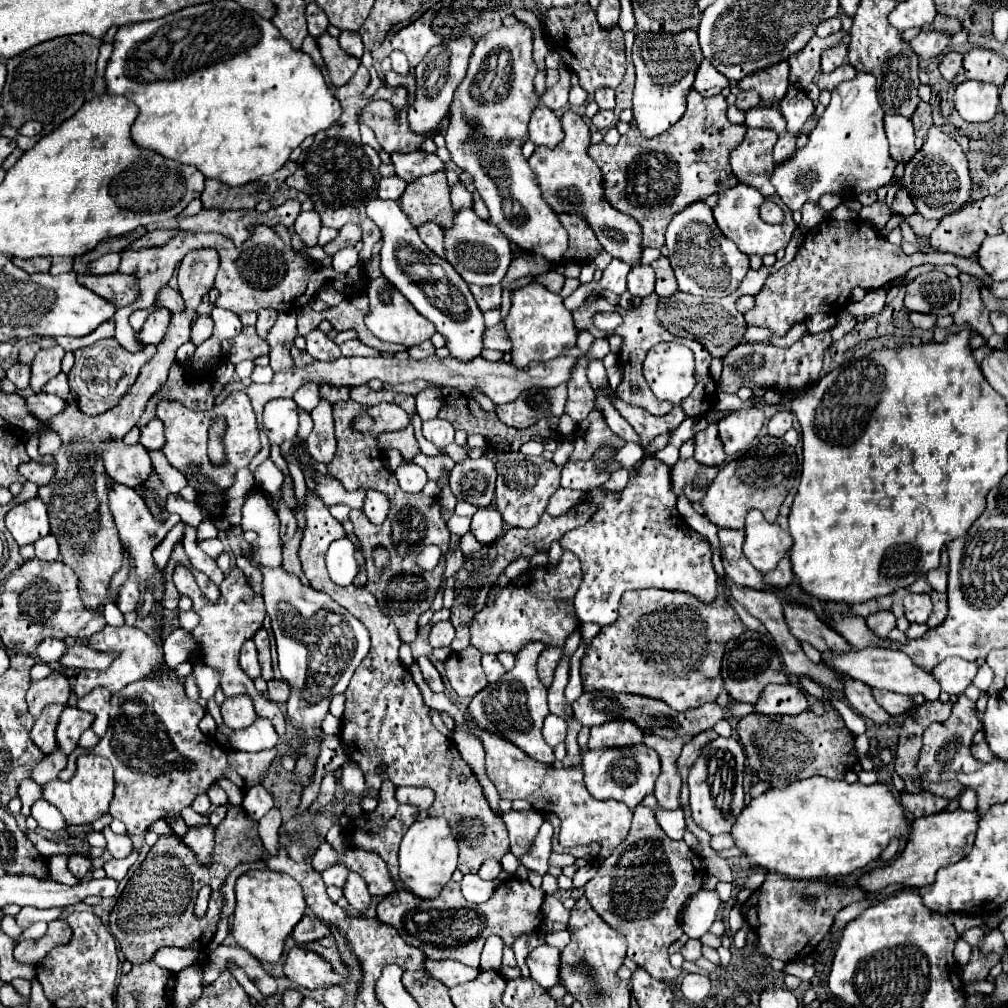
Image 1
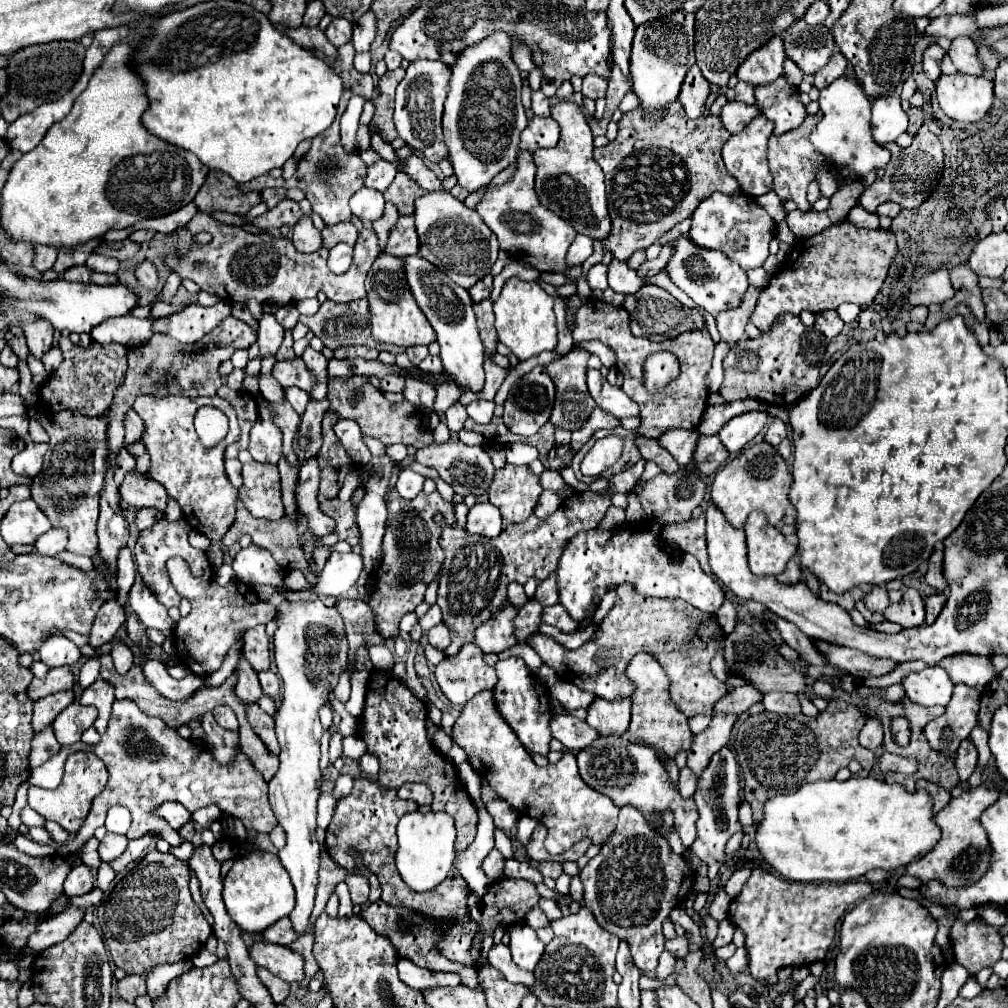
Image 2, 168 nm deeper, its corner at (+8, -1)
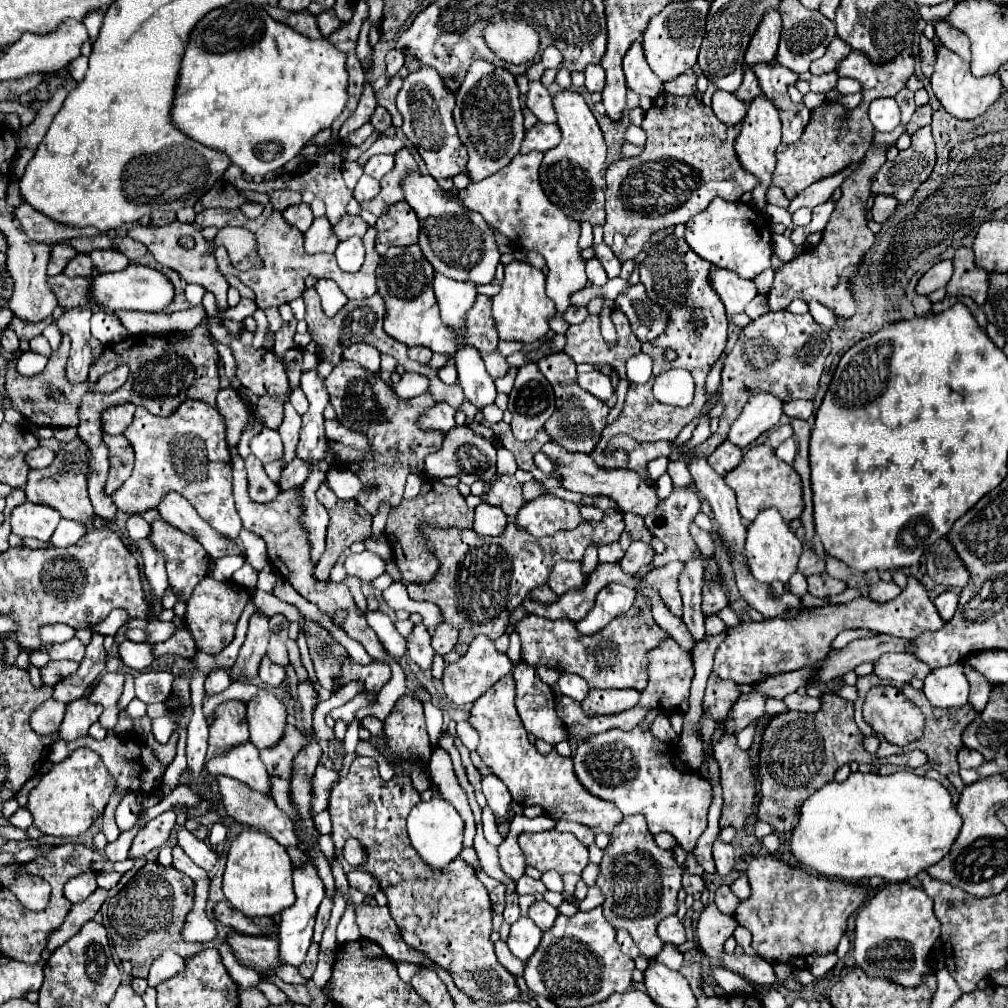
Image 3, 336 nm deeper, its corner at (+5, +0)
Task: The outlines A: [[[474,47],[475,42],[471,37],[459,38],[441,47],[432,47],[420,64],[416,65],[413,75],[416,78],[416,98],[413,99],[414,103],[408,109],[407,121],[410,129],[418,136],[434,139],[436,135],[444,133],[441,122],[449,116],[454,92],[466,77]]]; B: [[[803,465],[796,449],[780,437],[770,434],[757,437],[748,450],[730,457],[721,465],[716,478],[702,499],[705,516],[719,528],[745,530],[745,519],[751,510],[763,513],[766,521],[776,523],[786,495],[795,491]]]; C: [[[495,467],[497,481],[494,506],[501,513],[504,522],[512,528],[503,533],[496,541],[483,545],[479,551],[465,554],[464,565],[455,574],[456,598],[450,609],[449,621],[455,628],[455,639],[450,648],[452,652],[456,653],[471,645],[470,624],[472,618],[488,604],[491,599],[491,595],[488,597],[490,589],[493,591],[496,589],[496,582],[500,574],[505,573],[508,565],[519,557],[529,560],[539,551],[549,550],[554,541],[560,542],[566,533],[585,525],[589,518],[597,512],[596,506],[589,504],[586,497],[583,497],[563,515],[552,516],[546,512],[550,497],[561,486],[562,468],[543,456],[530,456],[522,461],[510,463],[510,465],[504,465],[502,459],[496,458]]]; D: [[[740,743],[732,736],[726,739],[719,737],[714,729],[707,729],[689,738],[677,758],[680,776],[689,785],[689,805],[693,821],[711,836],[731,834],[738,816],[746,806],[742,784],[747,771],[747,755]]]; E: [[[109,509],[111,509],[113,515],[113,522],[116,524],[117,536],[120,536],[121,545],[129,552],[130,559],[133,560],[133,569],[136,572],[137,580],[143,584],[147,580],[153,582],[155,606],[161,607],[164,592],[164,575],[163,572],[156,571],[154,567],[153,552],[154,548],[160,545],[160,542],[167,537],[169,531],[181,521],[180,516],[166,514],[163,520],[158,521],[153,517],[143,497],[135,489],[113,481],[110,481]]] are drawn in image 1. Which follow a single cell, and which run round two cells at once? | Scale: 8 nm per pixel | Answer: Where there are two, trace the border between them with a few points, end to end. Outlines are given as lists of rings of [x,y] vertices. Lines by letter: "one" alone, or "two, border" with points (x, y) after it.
A: one
B: one
C: two, border (545, 512), (539, 517), (537, 523), (529, 528), (512, 527)
D: two, border (718, 736), (709, 741), (700, 750), (699, 755), (688, 770), (687, 781)
E: one

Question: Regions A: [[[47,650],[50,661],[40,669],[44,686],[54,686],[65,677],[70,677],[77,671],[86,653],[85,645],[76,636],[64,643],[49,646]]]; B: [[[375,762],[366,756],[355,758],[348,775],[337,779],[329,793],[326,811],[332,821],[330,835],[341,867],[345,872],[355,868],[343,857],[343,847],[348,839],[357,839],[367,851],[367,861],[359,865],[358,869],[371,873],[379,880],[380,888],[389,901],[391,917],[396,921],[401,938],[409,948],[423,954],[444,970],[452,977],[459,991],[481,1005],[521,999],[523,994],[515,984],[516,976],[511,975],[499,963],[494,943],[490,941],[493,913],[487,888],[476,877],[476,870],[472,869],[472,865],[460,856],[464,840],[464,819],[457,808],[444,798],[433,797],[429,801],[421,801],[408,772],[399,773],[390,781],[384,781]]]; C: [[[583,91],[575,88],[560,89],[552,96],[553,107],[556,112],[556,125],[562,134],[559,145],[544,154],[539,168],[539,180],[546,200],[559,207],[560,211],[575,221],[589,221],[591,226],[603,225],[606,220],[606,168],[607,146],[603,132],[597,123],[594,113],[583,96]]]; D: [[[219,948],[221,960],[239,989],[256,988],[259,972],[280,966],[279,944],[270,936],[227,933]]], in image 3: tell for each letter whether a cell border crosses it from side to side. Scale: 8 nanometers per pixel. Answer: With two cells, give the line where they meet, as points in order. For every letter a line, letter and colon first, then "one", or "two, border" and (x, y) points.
A: two, border (50, 660), (70, 659), (79, 662)
B: two, border (420, 801), (408, 812), (405, 820), (414, 850), (433, 868), (440, 868), (459, 856)
C: one
D: two, border (224, 941), (235, 958), (243, 966), (249, 966), (258, 972)

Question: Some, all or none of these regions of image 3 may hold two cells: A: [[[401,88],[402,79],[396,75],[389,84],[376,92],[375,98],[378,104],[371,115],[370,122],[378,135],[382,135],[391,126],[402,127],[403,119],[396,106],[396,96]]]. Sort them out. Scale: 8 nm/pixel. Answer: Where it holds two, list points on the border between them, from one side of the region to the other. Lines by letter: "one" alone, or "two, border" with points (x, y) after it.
A: two, border (378, 104), (390, 114), (392, 125)

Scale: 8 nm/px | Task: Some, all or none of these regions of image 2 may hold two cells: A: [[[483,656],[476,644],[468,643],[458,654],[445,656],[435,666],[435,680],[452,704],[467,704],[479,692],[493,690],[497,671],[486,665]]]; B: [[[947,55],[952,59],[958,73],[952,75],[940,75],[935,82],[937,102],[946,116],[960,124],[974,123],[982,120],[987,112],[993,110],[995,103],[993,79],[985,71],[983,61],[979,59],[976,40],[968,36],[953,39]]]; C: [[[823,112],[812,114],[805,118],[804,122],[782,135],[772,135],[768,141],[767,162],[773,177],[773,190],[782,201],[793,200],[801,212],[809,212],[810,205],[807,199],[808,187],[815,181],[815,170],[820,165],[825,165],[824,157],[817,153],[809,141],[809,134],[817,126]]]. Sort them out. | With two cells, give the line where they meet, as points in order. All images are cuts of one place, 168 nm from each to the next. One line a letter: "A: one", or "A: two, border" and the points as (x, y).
A: one
B: two, border (958, 73), (973, 75), (987, 76)
C: one

